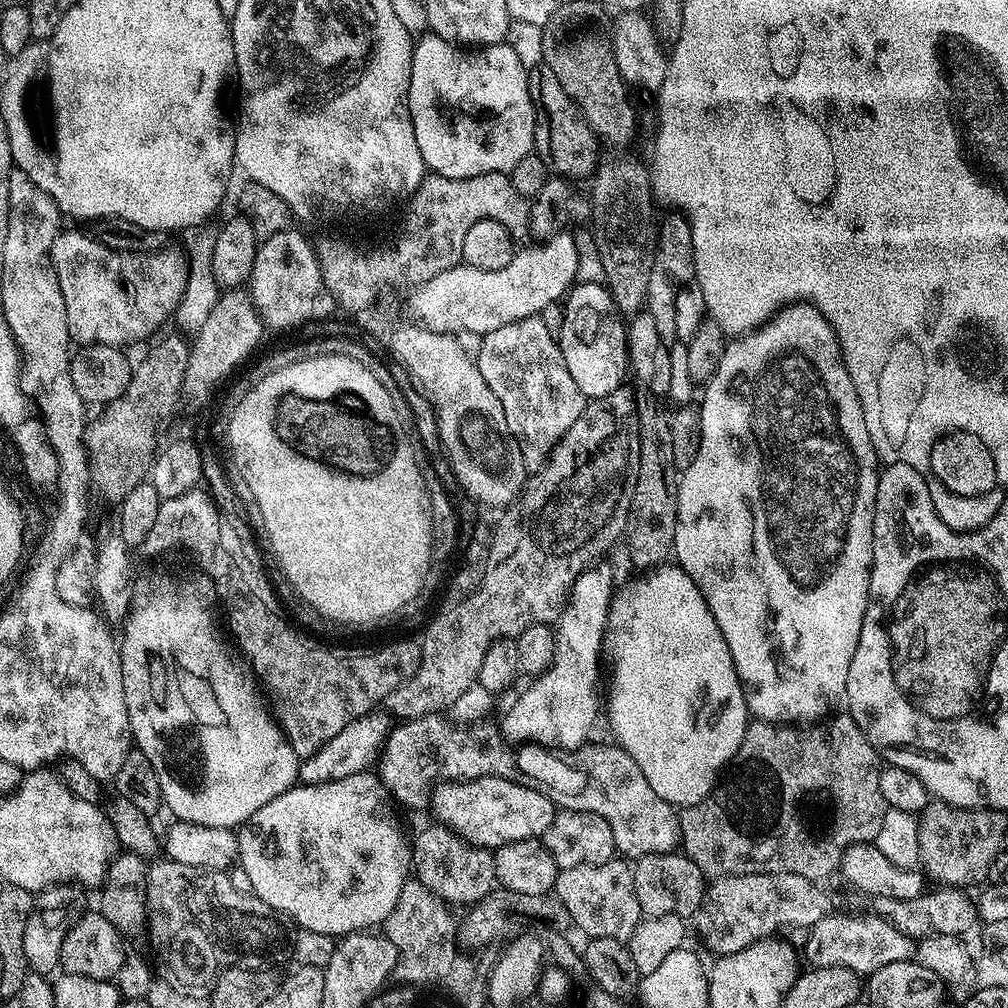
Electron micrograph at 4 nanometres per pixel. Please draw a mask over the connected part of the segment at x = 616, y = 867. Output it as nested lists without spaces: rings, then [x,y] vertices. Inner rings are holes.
[[[620,858],[602,862],[598,866],[574,866],[556,873],[554,895],[566,906],[572,924],[585,932],[585,937],[605,936],[628,941],[640,924],[642,913],[638,894],[634,894],[633,865]]]

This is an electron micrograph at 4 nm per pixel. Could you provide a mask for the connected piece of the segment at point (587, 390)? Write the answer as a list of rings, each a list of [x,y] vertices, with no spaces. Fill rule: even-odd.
[[[601,283],[580,284],[567,293],[564,326],[558,333],[558,343],[566,370],[586,398],[600,400],[620,388],[624,375],[629,375],[628,330],[622,313],[612,300],[612,294]]]

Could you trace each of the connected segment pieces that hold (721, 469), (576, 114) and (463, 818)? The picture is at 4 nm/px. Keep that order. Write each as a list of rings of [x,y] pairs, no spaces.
[[[795,304],[795,305],[789,305],[789,306],[788,306],[788,308],[786,308],[786,309],[783,309],[783,310],[782,310],[782,311],[781,311],[781,312],[780,312],[780,313],[779,313],[779,314],[778,314],[778,315],[777,315],[777,316],[776,316],[776,317],[773,317],[773,318],[772,318],[772,320],[770,320],[770,321],[769,321],[769,322],[768,322],[768,323],[767,323],[767,324],[765,324],[765,325],[764,325],[764,326],[763,326],[763,327],[761,327],[761,328],[758,328],[758,329],[756,329],[756,331],[755,331],[755,332],[750,332],[750,333],[747,333],[747,334],[745,334],[745,335],[743,335],[743,336],[741,336],[741,337],[739,337],[739,338],[736,338],[736,339],[733,339],[733,340],[732,340],[732,341],[731,341],[731,343],[729,343],[729,344],[728,344],[728,345],[727,345],[727,347],[725,347],[725,349],[724,349],[724,353],[723,353],[723,354],[722,354],[722,362],[720,362],[720,363],[719,363],[719,368],[718,368],[718,370],[717,370],[717,371],[716,371],[716,373],[715,373],[715,375],[713,375],[713,376],[712,376],[712,379],[711,379],[711,380],[709,380],[709,381],[707,381],[707,384],[706,384],[706,387],[705,387],[705,388],[708,388],[708,389],[706,389],[706,390],[705,390],[705,392],[704,392],[704,406],[703,406],[703,407],[702,407],[702,408],[701,408],[701,410],[700,410],[700,409],[699,409],[699,410],[698,410],[698,412],[699,412],[699,415],[700,415],[700,417],[701,417],[701,421],[700,421],[700,445],[699,445],[699,446],[698,446],[698,454],[697,454],[697,455],[696,455],[696,457],[695,457],[695,458],[694,458],[694,462],[693,462],[693,463],[692,463],[692,464],[691,464],[691,465],[690,465],[690,466],[689,466],[689,468],[686,468],[686,469],[683,469],[683,472],[682,472],[682,475],[681,475],[681,476],[680,476],[680,477],[679,477],[679,480],[678,480],[678,491],[677,491],[677,494],[676,494],[676,497],[677,497],[677,498],[678,498],[678,514],[677,514],[677,515],[676,515],[676,533],[675,533],[675,534],[674,534],[674,560],[675,560],[675,563],[676,563],[676,564],[677,564],[677,565],[678,565],[678,567],[680,567],[680,569],[681,569],[681,570],[683,570],[683,572],[685,572],[685,573],[686,573],[686,574],[690,574],[690,578],[691,578],[691,579],[692,579],[692,581],[693,581],[693,582],[694,582],[694,586],[698,586],[698,590],[699,590],[699,591],[700,591],[700,593],[701,593],[701,594],[702,594],[702,598],[706,598],[706,602],[707,602],[707,603],[708,603],[708,609],[709,609],[709,610],[710,610],[710,614],[714,614],[714,622],[718,622],[718,626],[719,626],[719,627],[720,627],[720,629],[721,629],[721,630],[722,630],[722,638],[726,638],[726,646],[730,646],[730,658],[731,658],[731,659],[732,659],[732,661],[733,661],[733,662],[734,662],[734,666],[735,666],[735,667],[736,667],[736,673],[737,673],[737,674],[738,674],[738,678],[739,678],[739,679],[740,679],[740,682],[741,682],[741,684],[743,684],[743,685],[744,685],[744,694],[745,694],[745,696],[747,696],[747,698],[748,698],[748,710],[749,710],[749,713],[751,713],[751,715],[752,715],[752,716],[753,716],[753,717],[755,717],[755,719],[757,719],[757,720],[768,720],[768,721],[770,721],[770,723],[772,723],[772,724],[783,724],[783,725],[785,725],[785,726],[800,726],[800,725],[803,725],[803,724],[804,724],[804,723],[805,723],[805,722],[816,722],[816,721],[819,721],[819,720],[820,720],[820,719],[821,719],[821,718],[824,718],[824,717],[827,717],[827,716],[828,716],[828,715],[829,715],[829,712],[828,712],[828,707],[830,707],[830,706],[831,706],[831,704],[832,704],[832,703],[834,703],[834,702],[835,702],[835,700],[836,700],[836,699],[838,699],[838,698],[839,698],[839,699],[841,699],[841,697],[843,697],[843,696],[844,696],[844,691],[845,691],[845,690],[846,690],[846,678],[847,678],[847,677],[848,677],[848,671],[849,671],[849,670],[850,670],[850,662],[851,662],[851,661],[852,661],[852,659],[853,659],[853,658],[854,658],[854,650],[855,650],[855,649],[856,649],[856,647],[857,647],[857,646],[858,646],[858,638],[859,638],[859,637],[860,637],[860,631],[861,631],[861,630],[862,630],[862,622],[863,622],[863,621],[864,621],[864,611],[865,611],[865,610],[866,610],[866,606],[867,606],[867,605],[868,605],[868,573],[869,573],[869,571],[870,571],[870,569],[871,569],[871,566],[872,566],[872,523],[873,523],[873,522],[874,522],[874,510],[875,510],[875,509],[876,509],[876,487],[877,487],[877,486],[878,486],[878,482],[879,482],[879,481],[880,481],[880,477],[879,477],[879,475],[878,475],[878,467],[877,467],[877,468],[876,468],[876,464],[877,464],[877,465],[878,465],[878,457],[877,457],[877,455],[876,455],[876,451],[875,451],[875,450],[874,450],[874,446],[873,446],[873,445],[872,445],[872,443],[871,443],[871,442],[870,442],[870,430],[869,430],[869,429],[868,429],[868,427],[867,427],[867,426],[866,426],[866,418],[865,418],[865,417],[864,417],[864,411],[863,411],[863,410],[862,410],[862,406],[861,406],[861,405],[860,405],[860,399],[859,399],[859,398],[858,398],[858,394],[857,394],[857,393],[856,393],[856,387],[855,387],[855,386],[854,386],[854,382],[853,382],[853,381],[852,381],[852,379],[851,379],[851,378],[850,378],[850,374],[849,374],[849,373],[848,373],[848,371],[847,371],[847,370],[846,370],[846,366],[845,366],[845,365],[844,365],[844,360],[843,360],[843,358],[842,358],[842,357],[841,357],[841,356],[840,356],[840,342],[839,342],[839,340],[837,340],[837,339],[836,339],[836,332],[835,332],[835,331],[834,331],[834,329],[833,329],[833,328],[831,328],[831,326],[830,326],[830,325],[828,325],[828,323],[827,323],[827,322],[826,322],[826,320],[825,320],[825,318],[824,318],[824,316],[823,316],[823,315],[821,315],[821,313],[820,313],[820,312],[819,312],[819,311],[817,311],[817,309],[816,309],[816,308],[815,308],[815,307],[813,307],[813,306],[812,306],[812,305],[805,305],[805,304]]]
[[[532,70],[528,73],[528,93],[536,105],[535,155],[544,159],[549,173],[557,177],[567,178],[572,182],[576,182],[579,176],[591,177],[597,171],[596,155],[602,144],[591,125],[584,119],[581,108],[568,96],[562,82],[558,82],[552,72]]]
[[[479,776],[476,780],[454,780],[440,782],[430,792],[430,811],[437,816],[439,823],[456,833],[469,844],[478,848],[495,850],[503,844],[513,844],[519,840],[530,840],[543,837],[544,831],[557,814],[557,807],[544,792],[527,788],[507,776]]]

